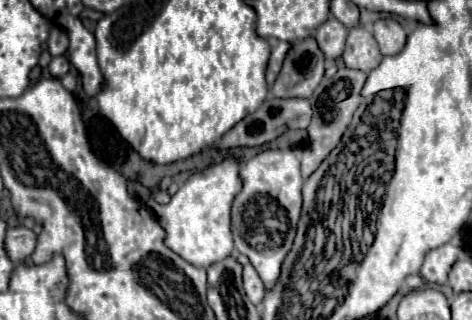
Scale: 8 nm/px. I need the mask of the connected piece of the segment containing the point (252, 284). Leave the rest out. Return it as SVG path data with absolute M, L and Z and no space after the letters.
M246 264L244 266L244 290L248 294L248 298L254 302L254 304L260 304L262 298L264 298L264 282L260 280L260 276L256 274L254 266L252 264Z

